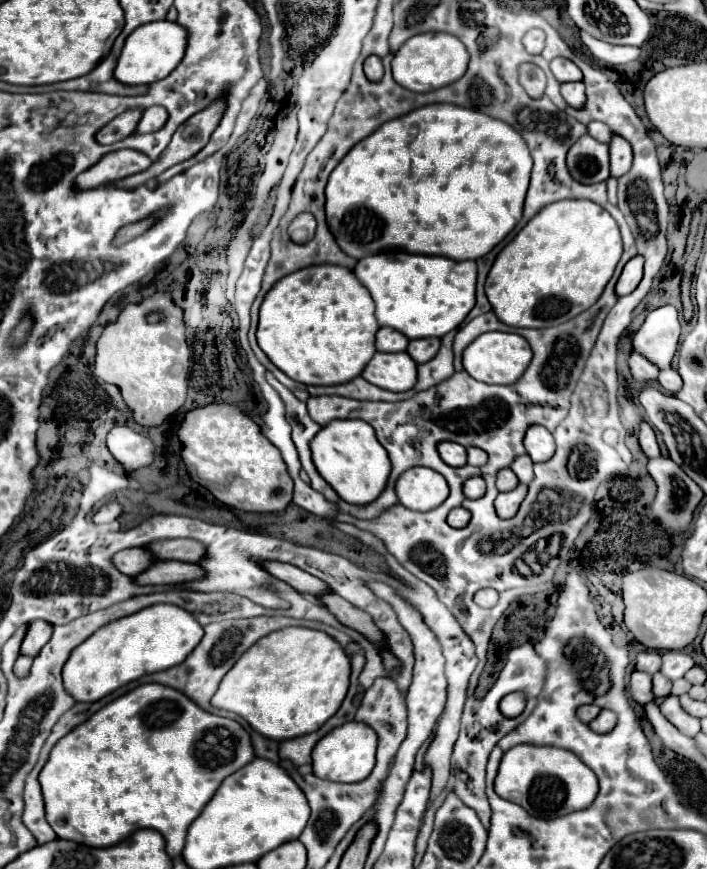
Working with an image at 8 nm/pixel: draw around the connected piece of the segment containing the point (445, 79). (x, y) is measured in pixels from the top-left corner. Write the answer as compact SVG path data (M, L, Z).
M423 33L423 35L413 35L409 41L405 41L405 45L401 45L401 49L395 53L391 65L393 65L393 79L401 87L415 93L427 93L461 79L463 73L467 71L467 63L469 63L469 53L455 35Z

